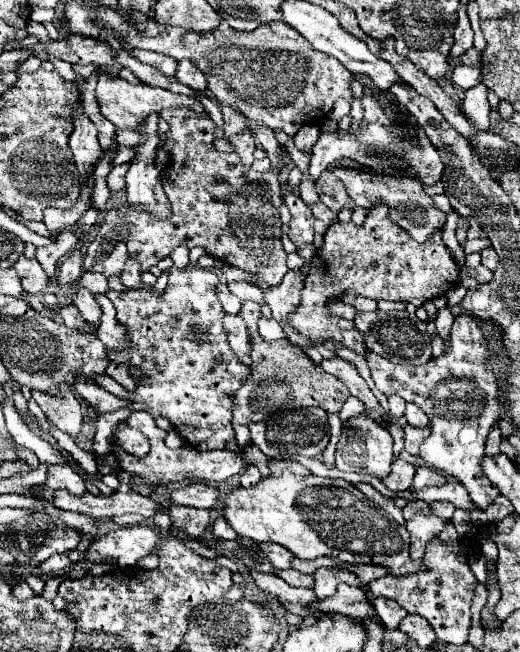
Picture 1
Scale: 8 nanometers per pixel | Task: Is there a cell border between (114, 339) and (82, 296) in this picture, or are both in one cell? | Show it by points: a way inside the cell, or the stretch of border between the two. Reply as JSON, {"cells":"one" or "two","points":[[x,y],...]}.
{"cells":"two","points":[[94,294],[95,299],[101,304],[102,307],[101,324],[100,328],[97,329]]}

